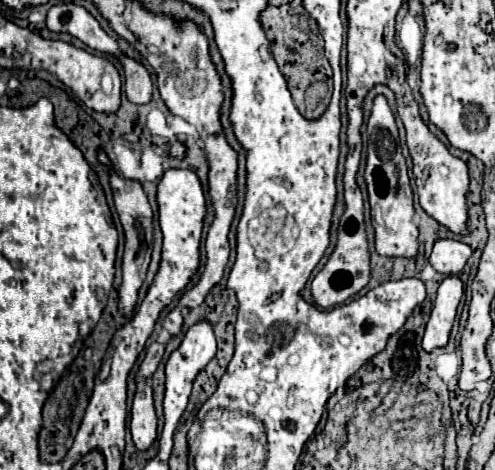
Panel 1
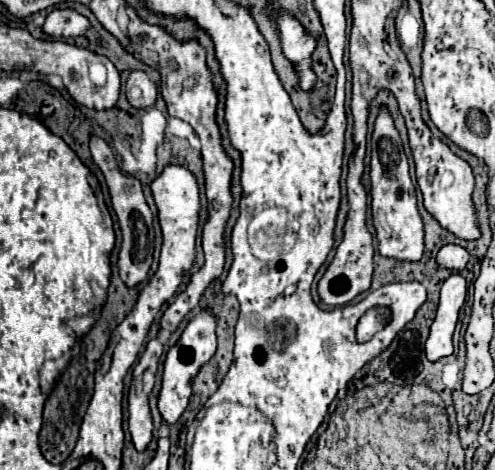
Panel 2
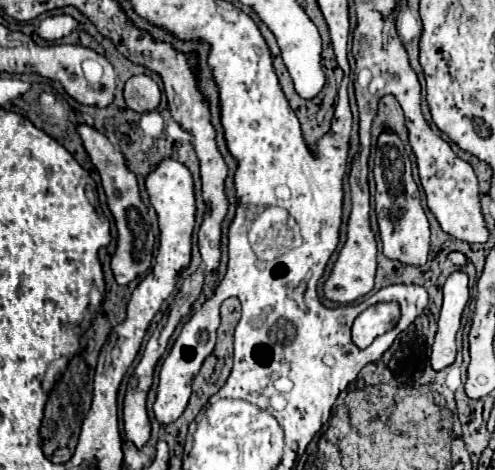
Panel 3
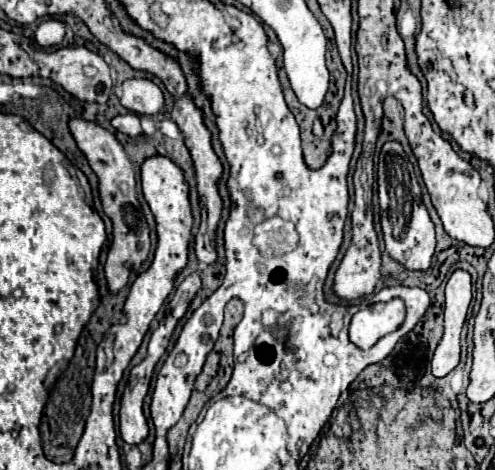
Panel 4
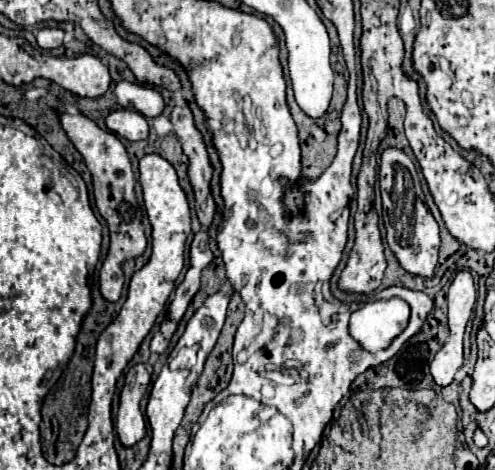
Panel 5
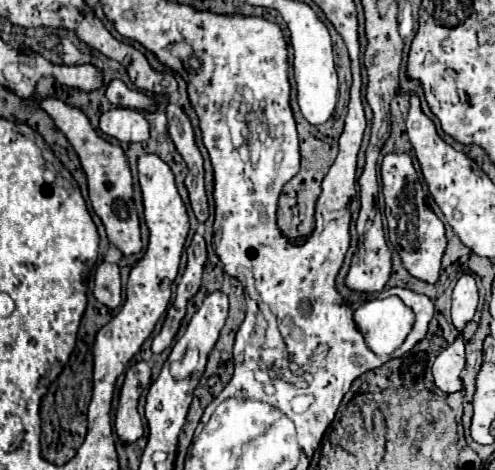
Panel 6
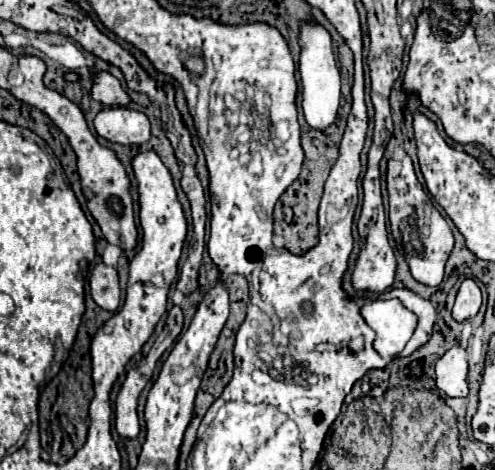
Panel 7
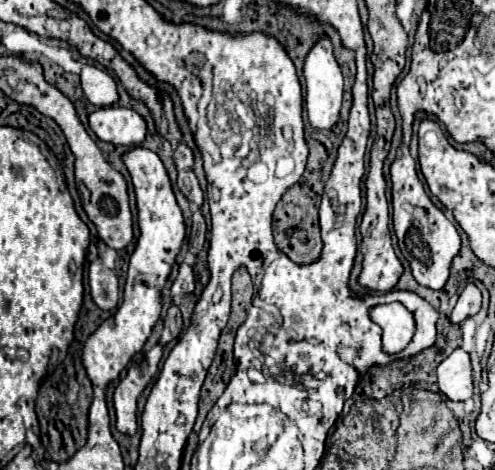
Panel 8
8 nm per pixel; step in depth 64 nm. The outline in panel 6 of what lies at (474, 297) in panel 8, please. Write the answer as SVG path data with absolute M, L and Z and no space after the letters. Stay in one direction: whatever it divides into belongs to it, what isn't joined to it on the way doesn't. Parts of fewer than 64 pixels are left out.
M464 274L454 288L452 294L452 322L456 328L464 328L466 322L470 322L476 314L478 306L478 288L476 280L470 274Z

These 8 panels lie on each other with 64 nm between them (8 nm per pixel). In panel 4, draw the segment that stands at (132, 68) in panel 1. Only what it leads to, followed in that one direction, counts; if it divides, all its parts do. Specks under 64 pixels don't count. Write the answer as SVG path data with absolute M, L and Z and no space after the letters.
M132 78L130 82L122 84L122 98L120 104L136 114L160 114L164 108L162 90L146 78Z

